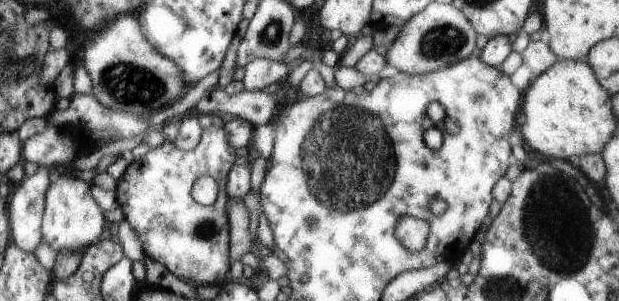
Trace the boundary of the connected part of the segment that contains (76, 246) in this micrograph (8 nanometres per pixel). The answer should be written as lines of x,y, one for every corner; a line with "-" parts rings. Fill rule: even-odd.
74,173
53,178
46,189
41,242
49,244
57,253
67,250
85,251
107,225
104,211
91,194
90,183
81,180

